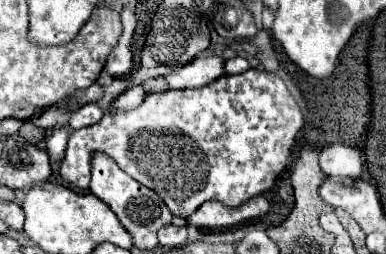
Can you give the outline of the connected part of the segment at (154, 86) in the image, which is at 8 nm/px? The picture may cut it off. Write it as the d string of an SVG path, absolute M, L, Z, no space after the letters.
M154 77L154 79L144 81L144 83L142 83L142 87L144 87L144 91L146 91L146 93L162 93L162 91L168 91L166 83L164 83L160 77Z

